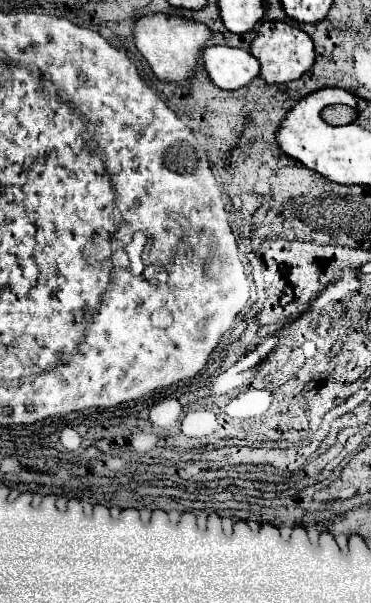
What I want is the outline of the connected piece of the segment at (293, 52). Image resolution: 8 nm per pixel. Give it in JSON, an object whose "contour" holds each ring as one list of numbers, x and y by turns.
{"contour":[[263,22,257,38,251,42,251,54,261,62,261,76,273,84,301,78,315,64,315,44,311,36,287,22]]}

